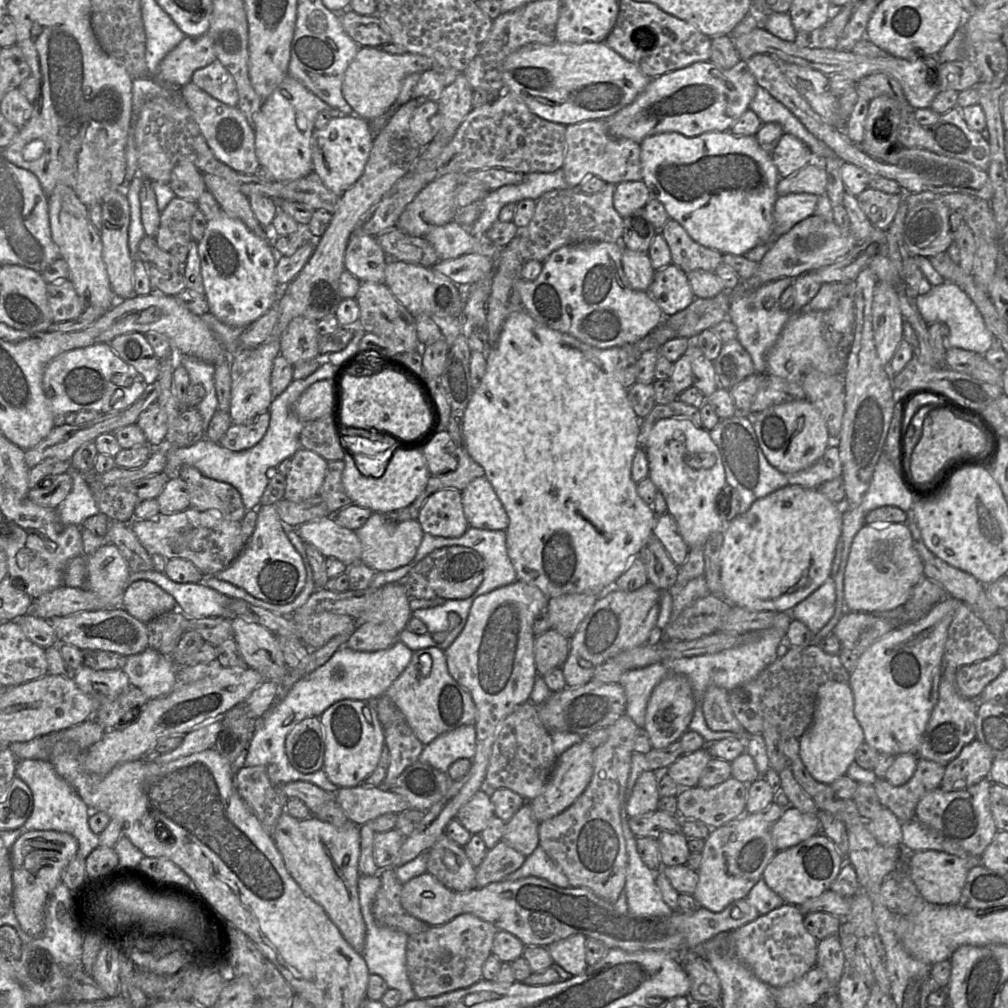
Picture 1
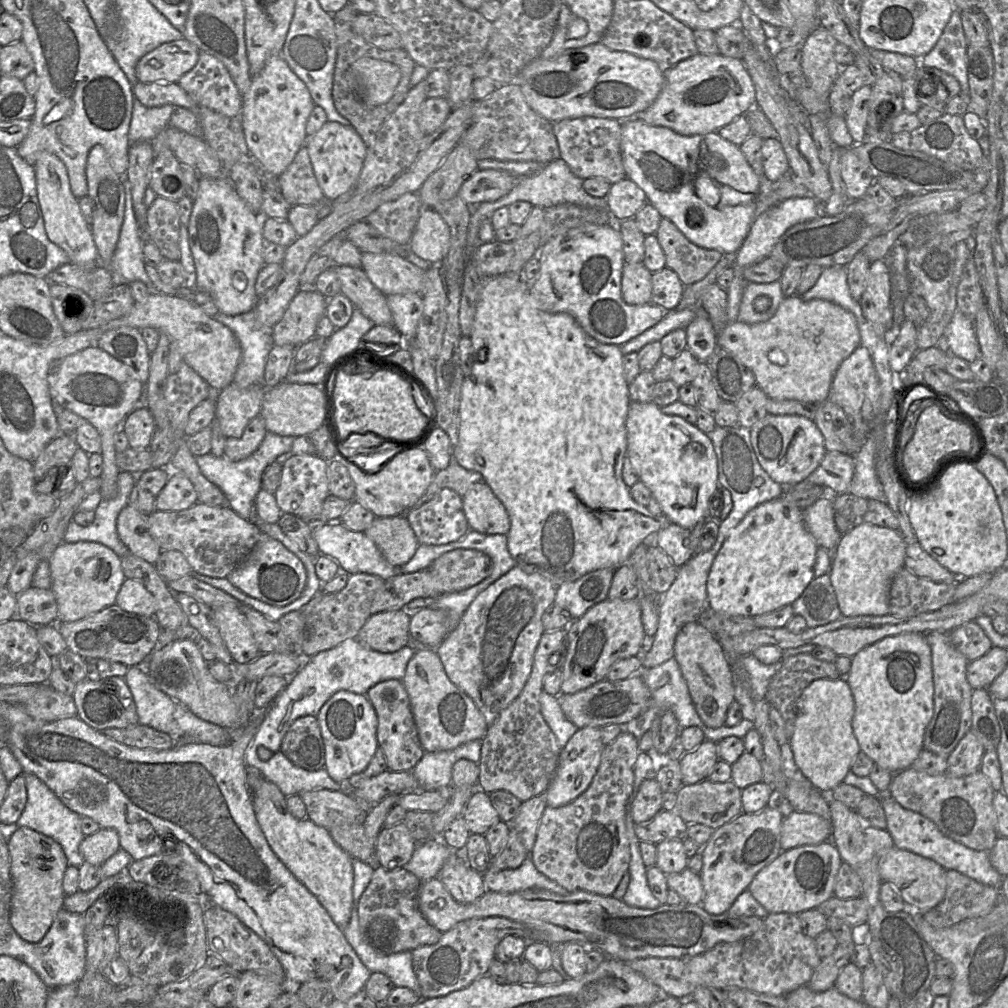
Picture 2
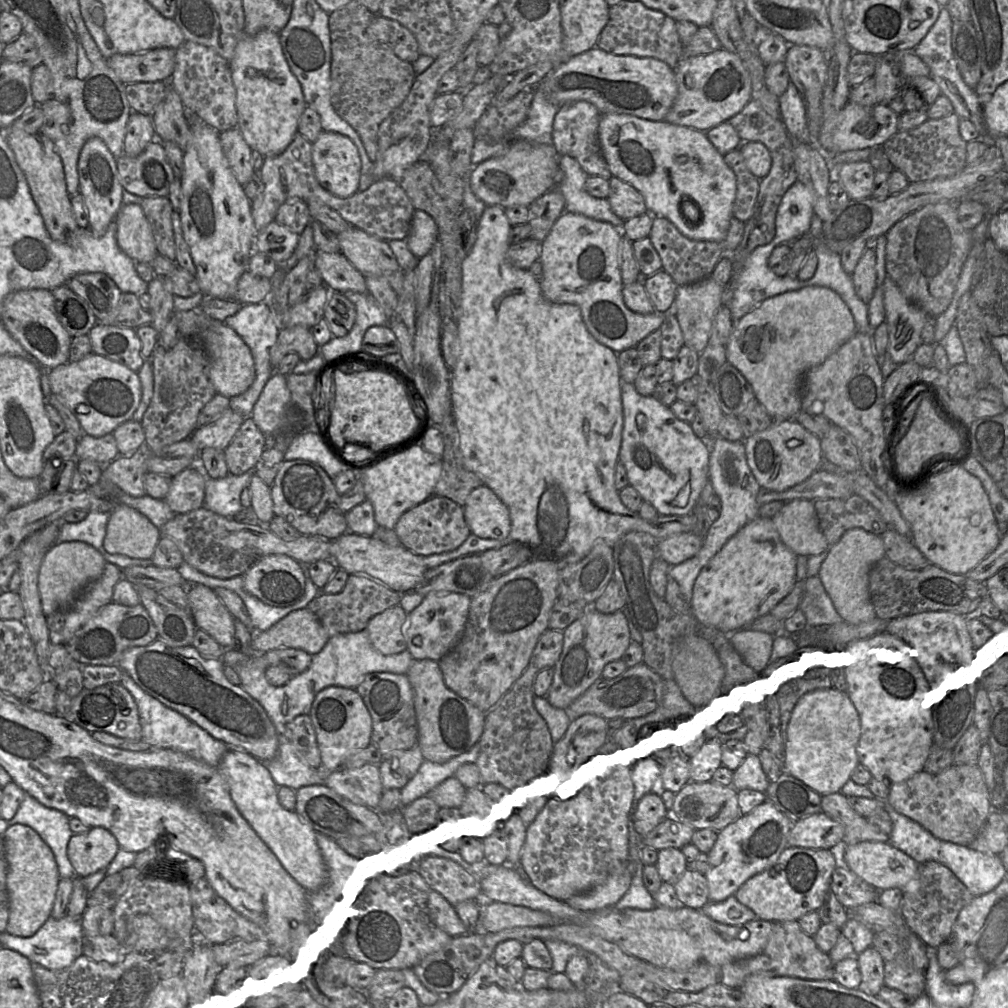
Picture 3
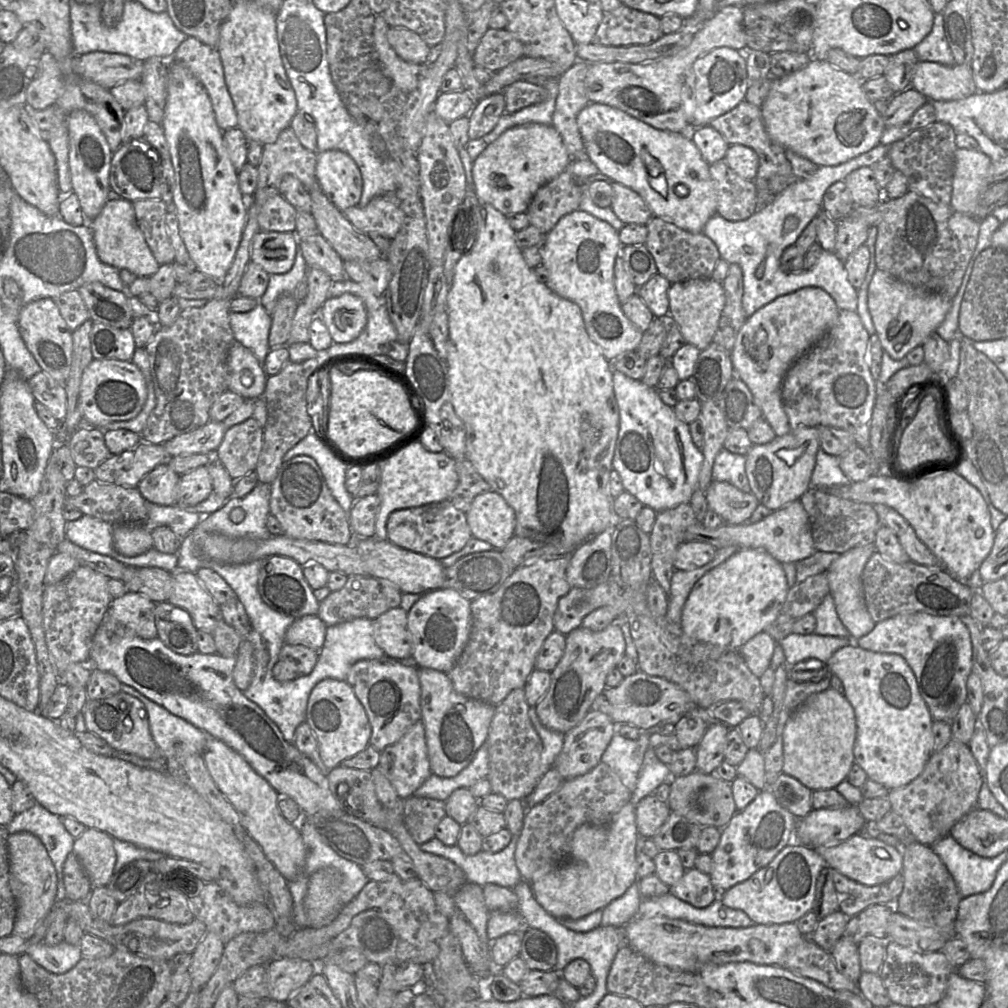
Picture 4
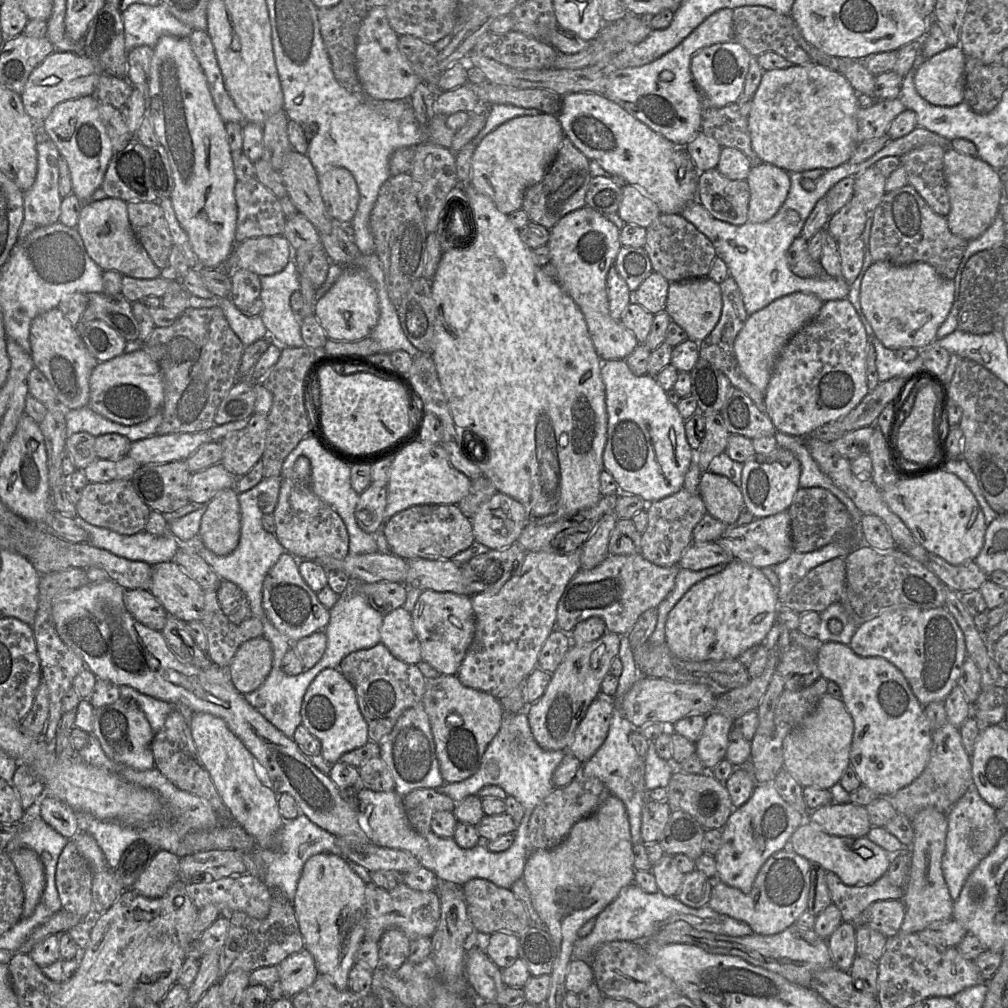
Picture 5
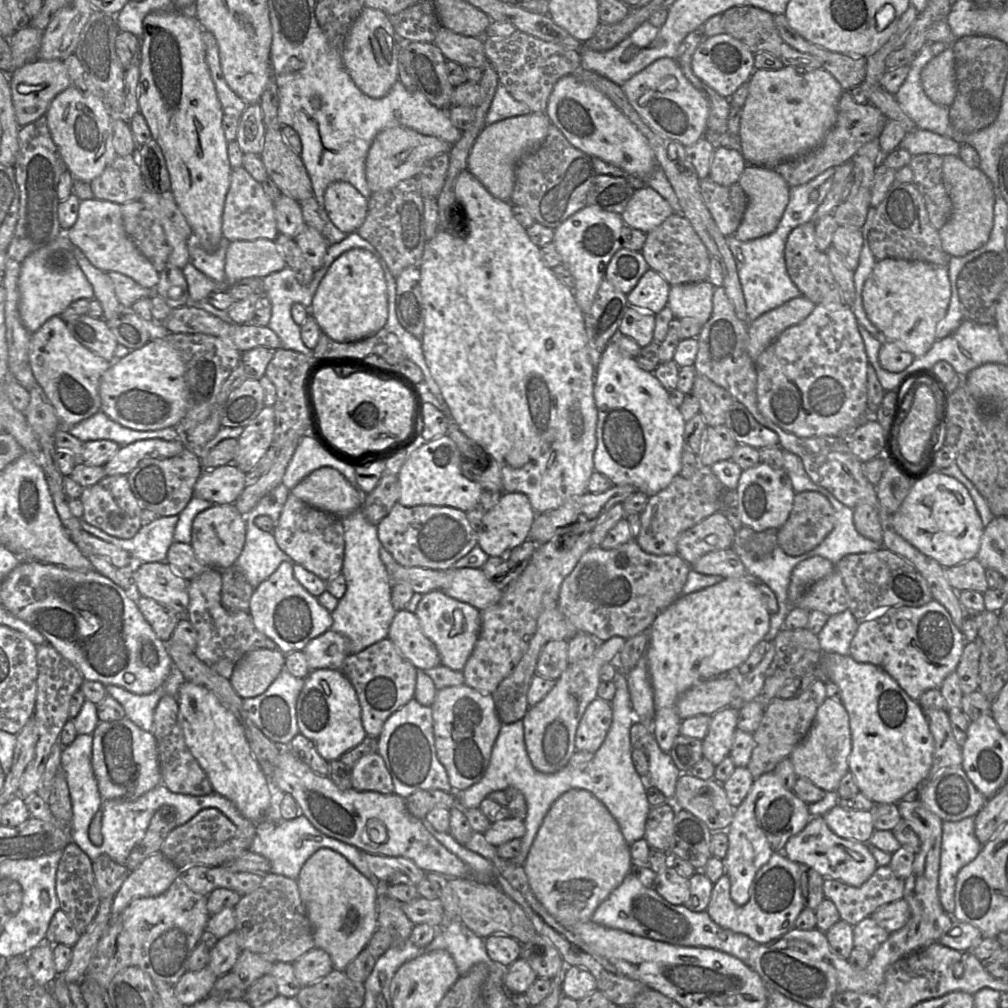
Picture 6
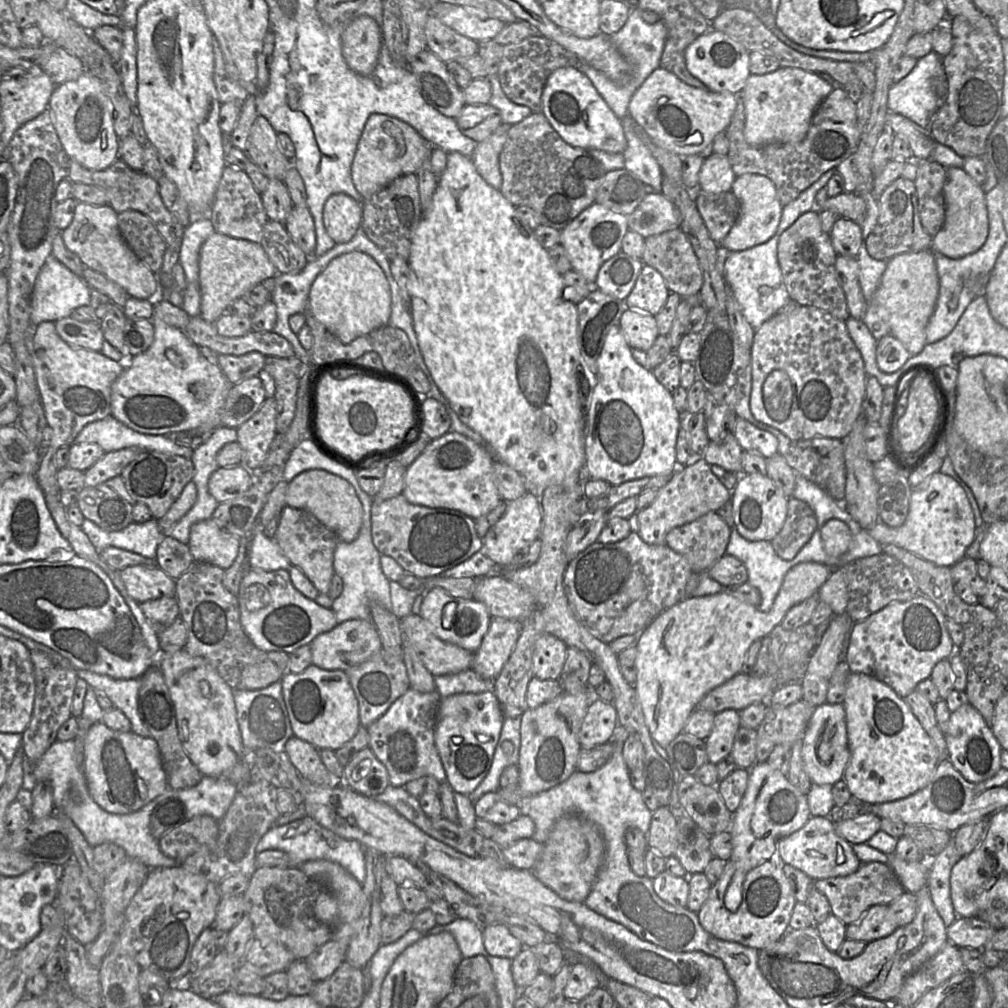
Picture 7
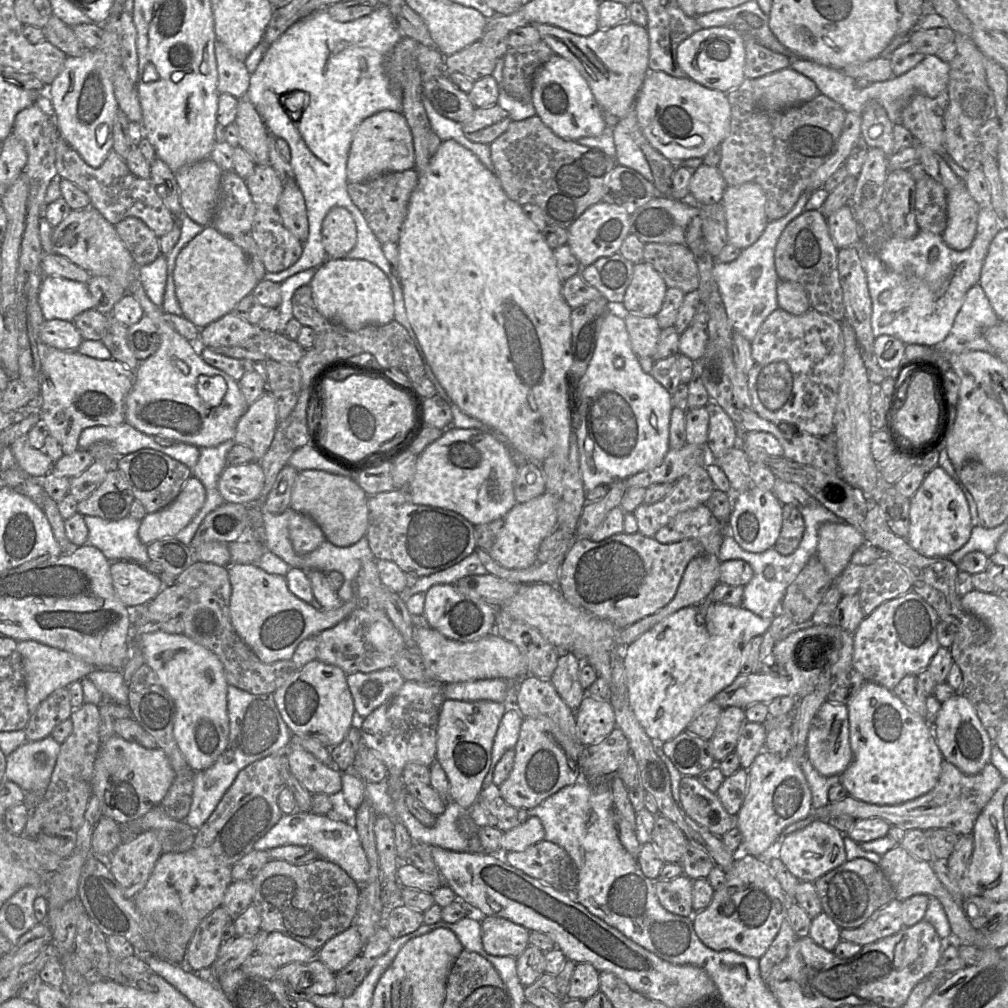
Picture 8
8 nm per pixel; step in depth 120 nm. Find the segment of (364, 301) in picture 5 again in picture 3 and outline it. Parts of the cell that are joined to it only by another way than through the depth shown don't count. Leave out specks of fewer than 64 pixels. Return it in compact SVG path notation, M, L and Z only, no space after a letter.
M332 291L324 309L324 318L332 335L343 337L355 323L355 305L343 293Z

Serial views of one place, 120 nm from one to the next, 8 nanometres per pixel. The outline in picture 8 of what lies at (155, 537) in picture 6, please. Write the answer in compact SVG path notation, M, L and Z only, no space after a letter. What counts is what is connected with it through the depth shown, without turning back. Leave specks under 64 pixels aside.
M130 515L116 521L83 517L88 528L88 544L98 548L111 562L133 561L143 566L151 561L147 545L138 536L141 520Z

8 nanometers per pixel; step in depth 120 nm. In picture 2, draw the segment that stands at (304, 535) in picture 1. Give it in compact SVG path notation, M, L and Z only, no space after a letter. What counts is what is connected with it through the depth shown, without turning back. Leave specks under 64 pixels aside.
M339 521L312 524L312 535L317 544L319 553L334 559L338 563L341 571L349 575L365 573L386 580L400 573L400 567L389 564L375 543L370 540L365 533L352 531Z

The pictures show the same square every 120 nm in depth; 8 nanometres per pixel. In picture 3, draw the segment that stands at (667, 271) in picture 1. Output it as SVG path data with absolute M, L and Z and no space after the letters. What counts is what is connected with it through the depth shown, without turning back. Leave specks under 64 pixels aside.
M661 270L647 278L642 278L642 281L654 310L660 313L671 312L679 287L673 278Z

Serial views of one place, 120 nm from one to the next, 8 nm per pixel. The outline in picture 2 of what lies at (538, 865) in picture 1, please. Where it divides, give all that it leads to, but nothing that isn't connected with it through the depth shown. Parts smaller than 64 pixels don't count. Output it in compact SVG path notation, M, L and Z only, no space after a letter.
M529 855L517 868L497 872L487 869L482 873L482 877L486 890L493 892L514 893L536 887L560 895L569 893L565 888L540 873Z

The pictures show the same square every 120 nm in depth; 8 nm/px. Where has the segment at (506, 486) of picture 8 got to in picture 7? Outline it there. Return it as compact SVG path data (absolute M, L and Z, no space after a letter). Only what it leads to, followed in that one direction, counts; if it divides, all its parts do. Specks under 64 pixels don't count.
M449 431L427 445L406 468L402 494L412 504L429 508L447 508L477 519L495 509L501 496L495 483L494 458L483 445Z

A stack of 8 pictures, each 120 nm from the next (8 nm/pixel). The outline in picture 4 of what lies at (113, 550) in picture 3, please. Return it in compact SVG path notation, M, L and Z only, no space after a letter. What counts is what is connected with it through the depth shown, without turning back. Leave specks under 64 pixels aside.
M117 524L113 531L114 548L125 556L137 556L154 547L150 526Z

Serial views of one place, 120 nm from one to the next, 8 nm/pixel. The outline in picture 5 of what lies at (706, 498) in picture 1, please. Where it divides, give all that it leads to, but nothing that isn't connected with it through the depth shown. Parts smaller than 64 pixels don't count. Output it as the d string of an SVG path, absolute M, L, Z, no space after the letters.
M624 359L602 361L601 377L605 385L608 416L607 442L603 452L604 470L608 471L619 486L619 493L633 494L646 503L665 498L684 487L685 474L696 453L690 447L685 433L685 421L676 405L667 398L666 391L651 375L637 376Z

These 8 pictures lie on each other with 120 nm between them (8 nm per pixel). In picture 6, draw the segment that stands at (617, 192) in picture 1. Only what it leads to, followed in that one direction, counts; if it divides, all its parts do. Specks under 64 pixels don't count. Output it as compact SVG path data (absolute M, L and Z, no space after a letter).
M653 188L635 189L621 217L625 225L648 233L674 213L670 204Z

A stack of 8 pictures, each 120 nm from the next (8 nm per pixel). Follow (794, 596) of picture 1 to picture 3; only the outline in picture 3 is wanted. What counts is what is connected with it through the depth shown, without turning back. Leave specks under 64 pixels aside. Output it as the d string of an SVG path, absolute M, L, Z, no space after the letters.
M758 516L731 537L701 570L694 583L691 600L695 618L729 636L738 630L748 628L756 619L770 614L793 590L797 582L796 561L797 555L783 543L772 518Z

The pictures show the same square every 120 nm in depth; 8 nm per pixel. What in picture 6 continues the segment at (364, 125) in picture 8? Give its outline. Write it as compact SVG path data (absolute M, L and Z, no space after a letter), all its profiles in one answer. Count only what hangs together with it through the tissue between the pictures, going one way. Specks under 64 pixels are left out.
M385 128L373 139L365 160L365 175L371 192L393 188L399 182L417 177L423 166L442 153L449 153L453 145L436 137L420 134L410 128Z

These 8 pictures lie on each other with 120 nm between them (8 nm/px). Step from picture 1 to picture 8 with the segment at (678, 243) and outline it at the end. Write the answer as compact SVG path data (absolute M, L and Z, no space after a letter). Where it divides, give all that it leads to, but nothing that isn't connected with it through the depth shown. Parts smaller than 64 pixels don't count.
M646 243L643 261L661 275L666 285L685 294L699 287L699 272L691 249L681 244Z

